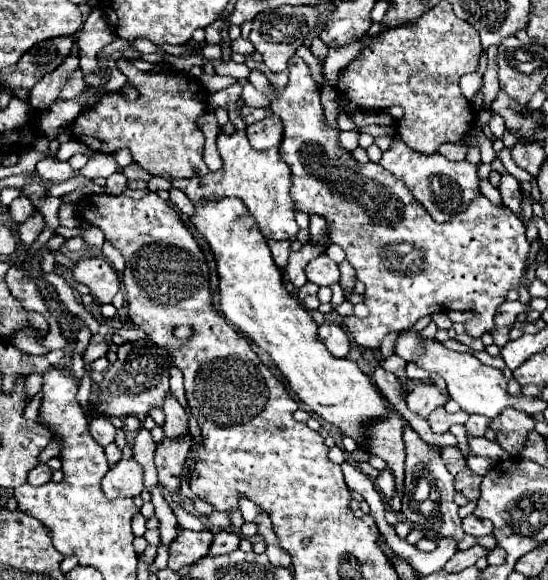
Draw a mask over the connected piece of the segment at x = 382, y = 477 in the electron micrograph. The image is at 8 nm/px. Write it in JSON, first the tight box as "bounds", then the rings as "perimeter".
{"bounds":[376,466,394,500],"perimeter":[[[388,466],[378,474],[376,486],[378,486],[378,490],[382,492],[382,496],[384,496],[386,500],[392,498],[392,494],[394,494],[394,474],[392,474],[392,470],[390,470]]]}

